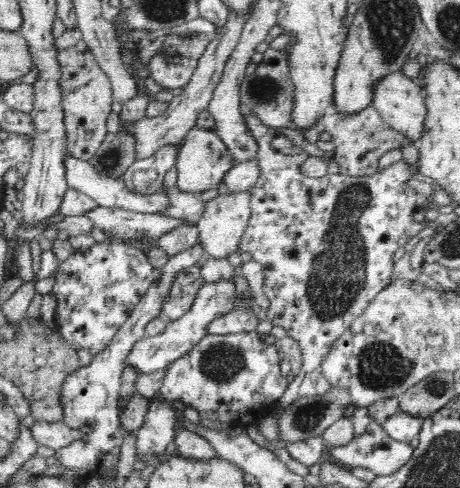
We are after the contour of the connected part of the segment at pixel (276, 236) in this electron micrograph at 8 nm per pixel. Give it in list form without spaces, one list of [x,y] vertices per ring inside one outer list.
[[[244,115],[243,118],[258,145],[256,159],[261,173],[250,190],[251,214],[239,248],[262,265],[265,279],[263,291],[270,300],[266,319],[273,326],[269,333],[274,334],[276,340],[290,335],[298,341],[302,353],[302,369],[279,398],[276,411],[270,412],[258,423],[258,430],[266,440],[278,442],[280,412],[300,398],[324,394],[331,387],[321,369],[321,362],[330,352],[330,347],[368,308],[374,297],[391,283],[394,252],[430,223],[416,222],[412,217],[417,208],[418,195],[406,182],[412,178],[414,171],[418,171],[418,166],[413,167],[400,160],[387,168],[376,170],[370,176],[326,173],[320,178],[310,178],[299,169],[308,156],[302,147],[293,144],[280,131],[264,125],[256,115]]]

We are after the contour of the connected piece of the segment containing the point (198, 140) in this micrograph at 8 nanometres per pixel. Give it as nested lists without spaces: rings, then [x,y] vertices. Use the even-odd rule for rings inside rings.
[[[208,110],[199,114],[196,125],[188,132],[183,139],[177,152],[175,166],[177,168],[176,186],[180,191],[196,193],[200,195],[205,190],[217,188],[223,182],[223,176],[235,164],[228,147],[217,134],[216,124],[213,116]]]

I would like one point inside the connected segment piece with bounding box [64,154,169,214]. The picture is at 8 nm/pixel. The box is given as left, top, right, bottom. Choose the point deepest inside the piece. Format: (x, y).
(109, 192)

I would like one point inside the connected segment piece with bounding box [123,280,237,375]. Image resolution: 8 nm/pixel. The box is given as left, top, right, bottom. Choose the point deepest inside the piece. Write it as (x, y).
(150, 354)

